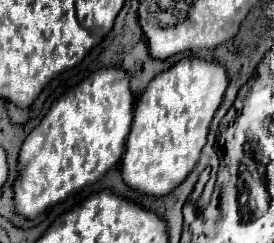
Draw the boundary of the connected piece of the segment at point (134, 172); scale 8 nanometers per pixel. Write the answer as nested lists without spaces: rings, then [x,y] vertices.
[[[183,58],[173,68],[157,74],[135,108],[125,156],[121,160],[125,184],[151,196],[173,192],[195,168],[227,84],[227,72],[219,62],[201,58]]]

